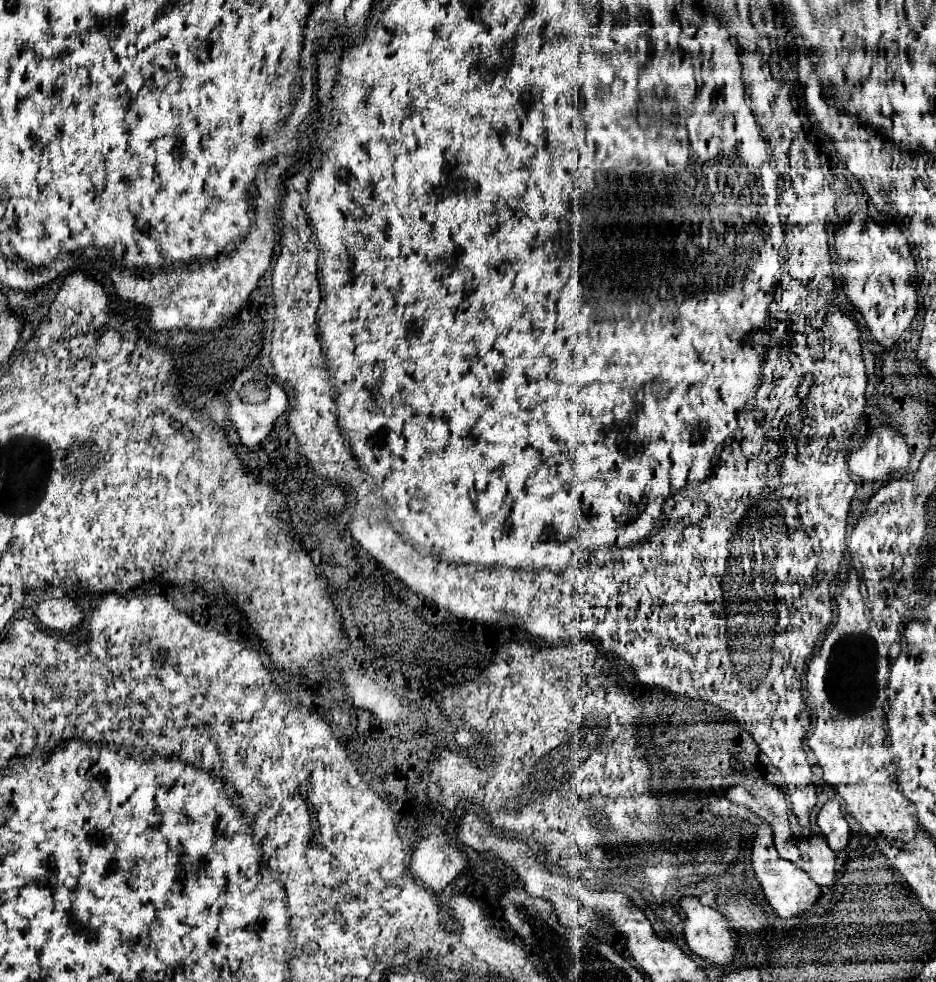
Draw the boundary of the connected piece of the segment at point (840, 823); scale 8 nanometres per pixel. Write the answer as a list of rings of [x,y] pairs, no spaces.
[[[828,800],[828,804],[824,804],[818,812],[818,820],[816,820],[822,836],[826,838],[828,846],[832,850],[844,850],[848,840],[850,840],[850,826],[844,818],[844,814],[840,812],[840,804],[834,800]]]

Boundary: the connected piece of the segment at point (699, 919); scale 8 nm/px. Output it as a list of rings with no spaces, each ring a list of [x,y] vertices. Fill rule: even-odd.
[[[684,896],[680,900],[680,912],[684,914],[682,924],[688,948],[710,964],[726,966],[736,954],[738,942],[734,930],[720,916],[720,912],[704,906],[694,896]]]

